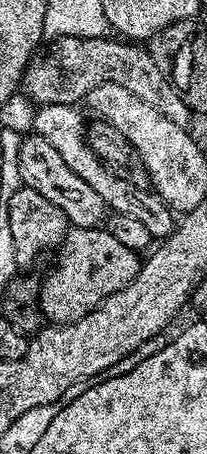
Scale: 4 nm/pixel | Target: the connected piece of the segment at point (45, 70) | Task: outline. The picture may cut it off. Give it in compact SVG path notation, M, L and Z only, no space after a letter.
M109 35L104 37L62 37L59 45L61 45L61 49L55 50L54 53L42 52L40 56L30 61L29 66L25 69L23 93L26 93L34 101L34 106L76 106L78 103L84 102L88 93L95 91L95 87L99 87L103 83L115 83L119 87L127 87L127 91L131 91L131 95L139 95L139 99L143 99L143 103L151 103L151 107L155 107L155 111L167 115L167 119L171 119L171 123L182 127L189 125L191 111L185 106L183 99L167 79L167 75L163 75L163 71L159 71L155 59L151 59L148 48L137 43L130 43L125 39L114 39Z

